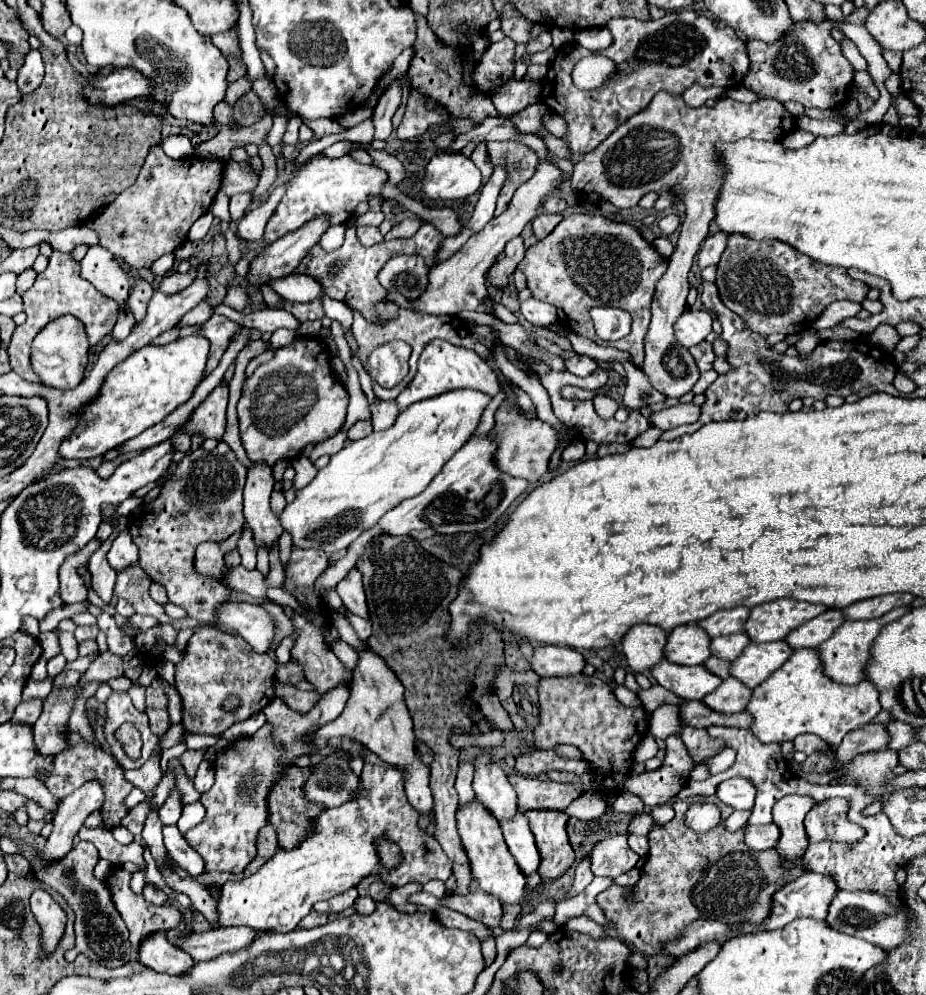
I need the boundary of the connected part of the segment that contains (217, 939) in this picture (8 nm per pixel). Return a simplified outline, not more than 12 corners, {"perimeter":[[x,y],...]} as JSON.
{"perimeter":[[246,926],[188,934],[174,944],[196,962],[238,952],[258,936]]}

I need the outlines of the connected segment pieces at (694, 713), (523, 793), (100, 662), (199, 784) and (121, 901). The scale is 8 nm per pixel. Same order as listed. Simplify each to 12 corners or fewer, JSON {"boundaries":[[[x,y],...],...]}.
{"boundaries":[[[682,702],[680,722],[692,728],[748,728],[748,712],[720,714],[702,702]],[[510,776],[518,810],[564,810],[572,784]],[[104,652],[92,660],[80,686],[122,676],[122,658]],[[204,760],[194,776],[198,792],[212,786],[212,764]],[[114,864],[106,886],[124,918],[132,950],[180,924],[172,904],[154,906],[130,888],[130,872]]]}

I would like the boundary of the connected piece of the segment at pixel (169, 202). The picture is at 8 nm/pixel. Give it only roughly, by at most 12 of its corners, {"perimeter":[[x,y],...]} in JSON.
{"perimeter":[[152,148],[88,226],[132,268],[188,240],[220,162]]}

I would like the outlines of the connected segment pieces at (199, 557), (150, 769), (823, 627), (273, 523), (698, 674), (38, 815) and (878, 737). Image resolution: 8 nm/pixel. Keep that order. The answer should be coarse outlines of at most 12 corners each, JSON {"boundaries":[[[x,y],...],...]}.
{"boundaries":[[[242,532],[224,544],[200,544],[196,570],[224,576],[224,554],[236,550]],[[160,754],[142,768],[124,774],[134,788],[156,794],[162,770]],[[840,610],[798,626],[784,640],[794,650],[816,648],[842,622]],[[254,464],[244,488],[244,518],[256,548],[282,536],[270,510],[272,468]],[[668,660],[652,666],[660,686],[702,700],[722,684],[704,666]],[[32,800],[26,802],[26,810],[32,820],[52,822],[52,812],[40,808]],[[866,724],[844,736],[834,769],[864,752],[886,750],[886,726]]]}

